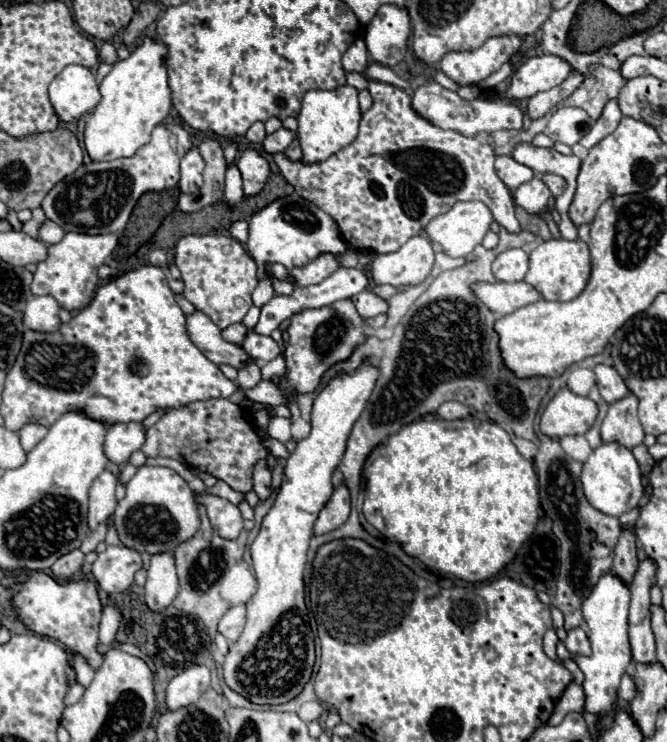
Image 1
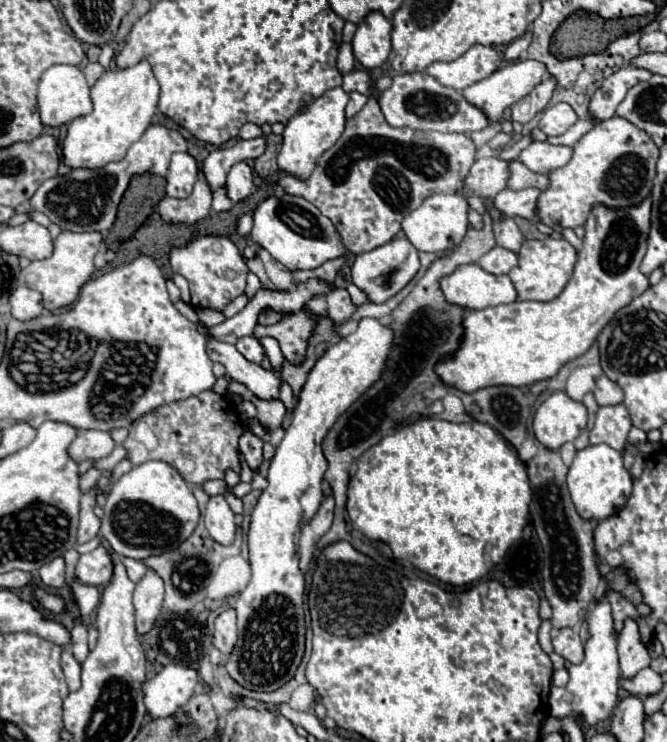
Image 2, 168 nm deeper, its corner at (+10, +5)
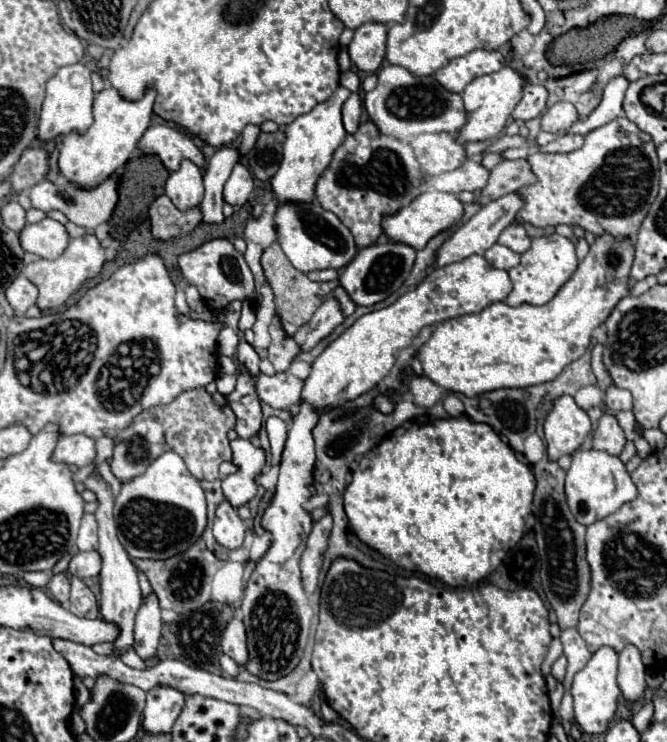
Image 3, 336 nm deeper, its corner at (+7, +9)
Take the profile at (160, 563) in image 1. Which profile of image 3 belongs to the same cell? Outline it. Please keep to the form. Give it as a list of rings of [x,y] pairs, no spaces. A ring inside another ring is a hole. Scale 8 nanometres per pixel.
[[[149,595],[135,617],[135,653],[147,661],[155,655],[161,637],[161,609],[155,595]]]

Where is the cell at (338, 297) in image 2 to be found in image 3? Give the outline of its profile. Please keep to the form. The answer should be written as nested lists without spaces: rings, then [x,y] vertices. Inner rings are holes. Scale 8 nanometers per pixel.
[[[329,295],[325,303],[313,313],[309,321],[309,333],[305,337],[305,343],[301,345],[301,351],[311,351],[321,339],[325,339],[339,323],[343,321],[343,313],[339,309],[339,303],[335,297]]]

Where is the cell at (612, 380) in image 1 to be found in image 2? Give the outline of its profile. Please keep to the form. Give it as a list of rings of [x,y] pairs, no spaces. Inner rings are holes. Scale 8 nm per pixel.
[[[600,375],[596,379],[596,387],[594,387],[594,397],[598,401],[598,405],[614,405],[614,403],[622,403],[624,393],[618,387],[618,383],[610,381],[606,375]]]

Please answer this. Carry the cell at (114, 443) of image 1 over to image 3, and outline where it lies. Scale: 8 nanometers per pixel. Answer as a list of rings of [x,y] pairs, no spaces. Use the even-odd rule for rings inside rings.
[[[85,435],[61,437],[53,451],[53,461],[77,467],[91,465],[95,461],[95,441]]]

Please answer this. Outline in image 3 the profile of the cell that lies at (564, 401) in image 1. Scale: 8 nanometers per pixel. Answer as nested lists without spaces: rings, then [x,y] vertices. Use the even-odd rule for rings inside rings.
[[[563,395],[553,401],[553,409],[545,419],[545,441],[551,461],[575,453],[589,433],[589,415],[577,407],[573,397]]]

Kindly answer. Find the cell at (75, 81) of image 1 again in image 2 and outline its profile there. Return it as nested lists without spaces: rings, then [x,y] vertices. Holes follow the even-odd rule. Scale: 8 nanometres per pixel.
[[[52,65],[46,69],[38,83],[38,109],[46,127],[60,127],[80,115],[88,115],[92,111],[92,99],[82,69],[76,65]]]

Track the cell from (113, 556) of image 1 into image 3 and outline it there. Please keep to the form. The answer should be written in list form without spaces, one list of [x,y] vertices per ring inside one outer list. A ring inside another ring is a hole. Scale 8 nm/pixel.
[[[87,551],[87,553],[77,553],[69,561],[69,573],[73,577],[85,579],[85,577],[97,577],[101,571],[101,557],[97,551]]]

